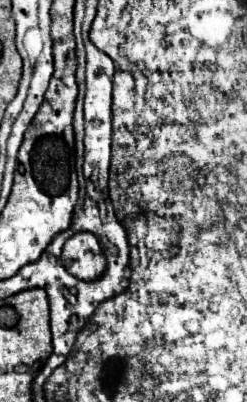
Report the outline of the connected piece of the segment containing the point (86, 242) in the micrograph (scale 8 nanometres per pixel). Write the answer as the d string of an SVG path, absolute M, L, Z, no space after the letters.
M77 232L63 244L61 264L75 278L93 280L105 270L105 254L101 254L101 244L91 232Z

